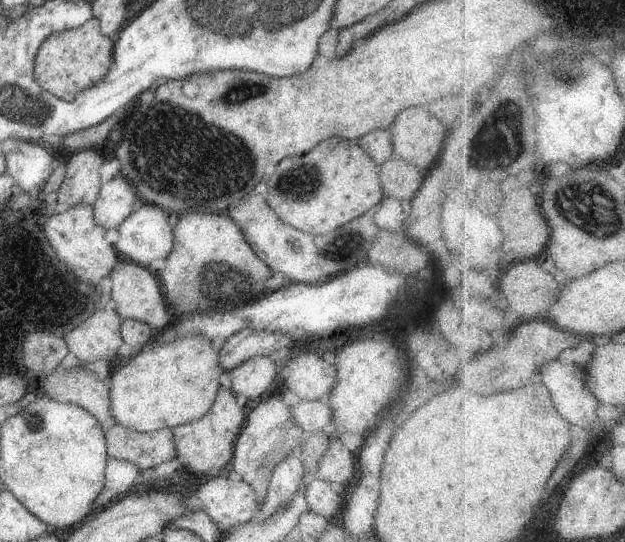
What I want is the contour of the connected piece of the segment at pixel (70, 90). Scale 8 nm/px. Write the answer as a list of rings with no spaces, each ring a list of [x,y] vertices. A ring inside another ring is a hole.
[[[95,17],[77,28],[55,32],[41,44],[37,52],[35,80],[43,90],[61,100],[73,102],[77,98],[77,92],[91,88],[105,78],[113,64],[114,43],[115,39],[101,32],[101,26]]]

